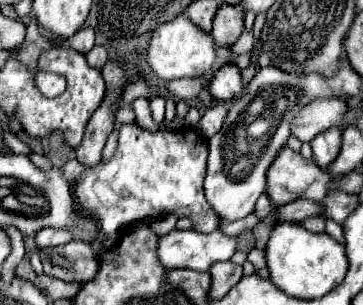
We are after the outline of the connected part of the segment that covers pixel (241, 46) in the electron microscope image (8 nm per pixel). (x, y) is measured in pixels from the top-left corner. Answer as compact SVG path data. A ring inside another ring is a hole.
M245 29L241 33L241 37L235 41L235 45L231 47L235 53L249 53L255 45L255 37L253 37L253 31L251 29Z

